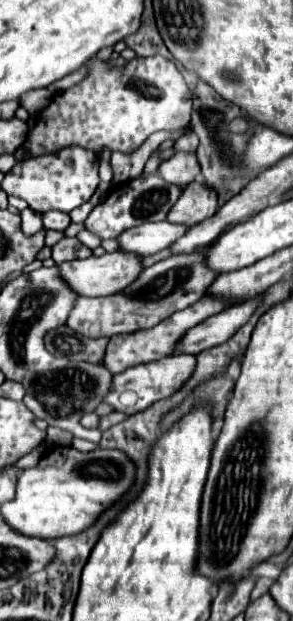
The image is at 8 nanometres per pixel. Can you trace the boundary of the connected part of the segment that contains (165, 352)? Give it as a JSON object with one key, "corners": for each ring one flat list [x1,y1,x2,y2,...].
{"corners":[[201,298,199,302,195,302,193,306,181,310,181,312,175,312,171,314,167,320,159,322,157,326,153,328,147,328,147,330,141,330,141,332,131,332,127,336,113,336,107,344,107,350,105,350,105,356,103,356,103,366,111,372,111,374,119,374,131,366,137,366,137,364,145,364,145,362,155,362,155,360,161,360,163,356,169,356,175,348,175,340,179,340,179,336,183,336,183,332,187,328,193,328,195,324,203,322,207,316,213,316,215,312,221,312,227,304,219,304,217,300,207,300,207,298]]}

